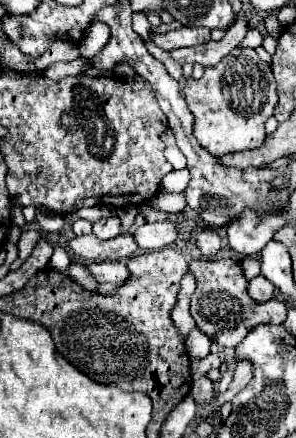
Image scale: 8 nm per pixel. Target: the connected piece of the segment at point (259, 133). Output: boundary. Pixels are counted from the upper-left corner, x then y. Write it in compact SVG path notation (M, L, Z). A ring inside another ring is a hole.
M234 48L218 64L206 66L200 80L186 78L182 88L188 110L194 116L194 136L212 156L258 148L266 134L264 122L274 114L278 86L270 64L262 62L254 48Z

